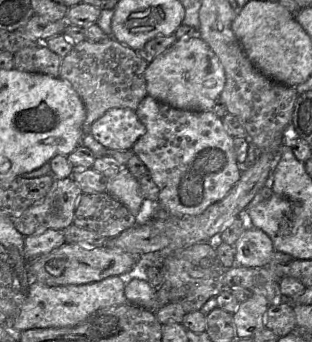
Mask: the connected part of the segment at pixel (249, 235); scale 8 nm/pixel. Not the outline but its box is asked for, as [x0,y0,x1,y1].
[234,228,275,267]

